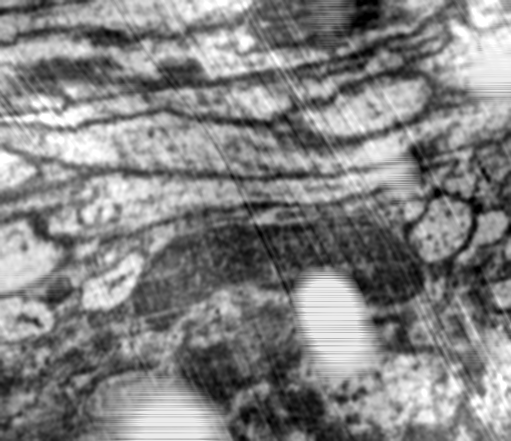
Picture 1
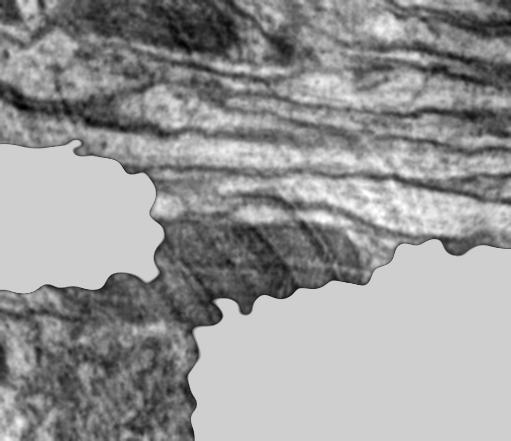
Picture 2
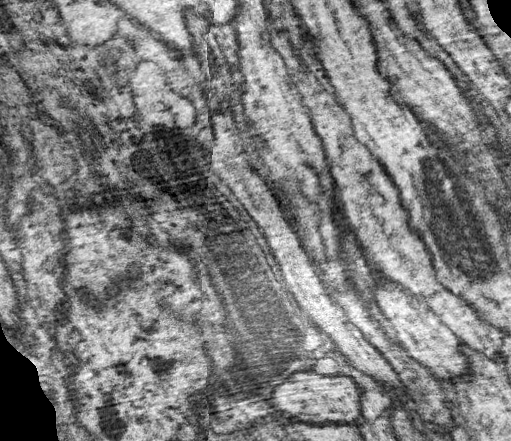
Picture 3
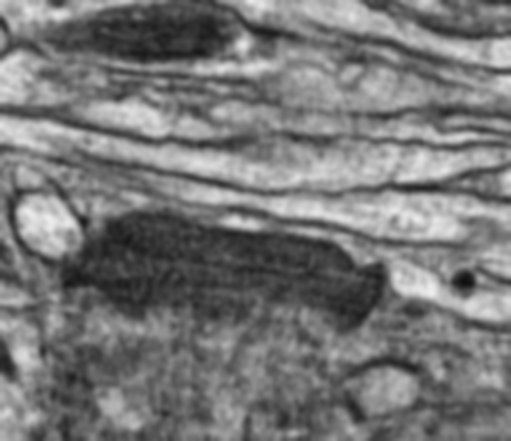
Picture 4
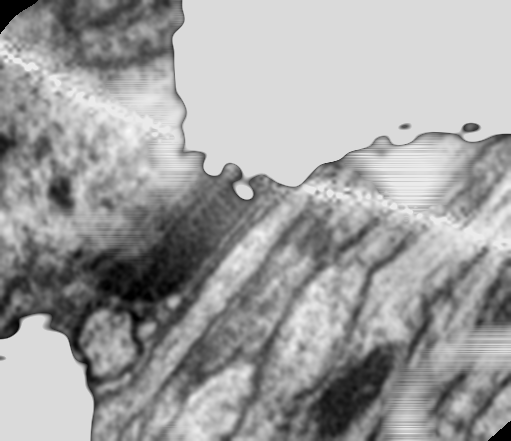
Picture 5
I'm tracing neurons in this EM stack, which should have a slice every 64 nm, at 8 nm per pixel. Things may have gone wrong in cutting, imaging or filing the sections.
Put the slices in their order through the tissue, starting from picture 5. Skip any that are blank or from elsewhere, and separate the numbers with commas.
5, 3, 1, 4, 2

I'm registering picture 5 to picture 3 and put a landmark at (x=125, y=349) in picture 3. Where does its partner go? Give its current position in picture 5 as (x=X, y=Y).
(x=64, y=138)

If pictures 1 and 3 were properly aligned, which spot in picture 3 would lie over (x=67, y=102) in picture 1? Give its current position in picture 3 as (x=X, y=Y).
(x=291, y=32)

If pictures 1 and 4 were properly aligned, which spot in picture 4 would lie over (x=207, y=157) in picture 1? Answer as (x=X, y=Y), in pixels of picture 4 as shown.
(x=304, y=182)

